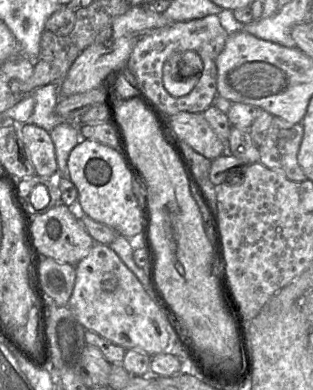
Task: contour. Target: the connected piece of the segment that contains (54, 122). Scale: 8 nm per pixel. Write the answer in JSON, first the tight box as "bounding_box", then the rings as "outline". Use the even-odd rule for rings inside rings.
{"bounding_box":[29,83,64,133],"outline":[[[49,83],[41,86],[34,91],[33,96],[35,107],[29,122],[50,133],[58,124],[64,122],[56,110],[60,99],[60,84]]]}

